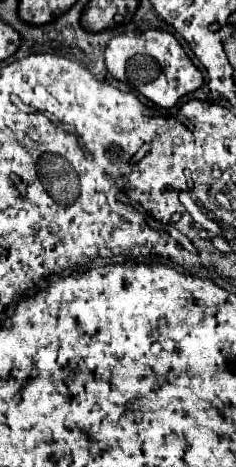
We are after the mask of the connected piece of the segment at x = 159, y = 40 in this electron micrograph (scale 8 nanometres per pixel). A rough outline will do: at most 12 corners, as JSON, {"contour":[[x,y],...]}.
{"contour":[[159,29],[105,49],[111,77],[159,107],[199,89],[203,73]]}

